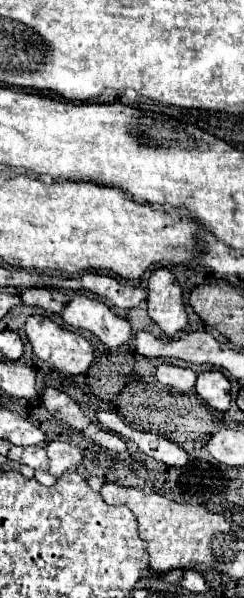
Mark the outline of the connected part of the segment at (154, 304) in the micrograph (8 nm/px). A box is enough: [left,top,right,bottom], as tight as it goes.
[148,269,188,335]

